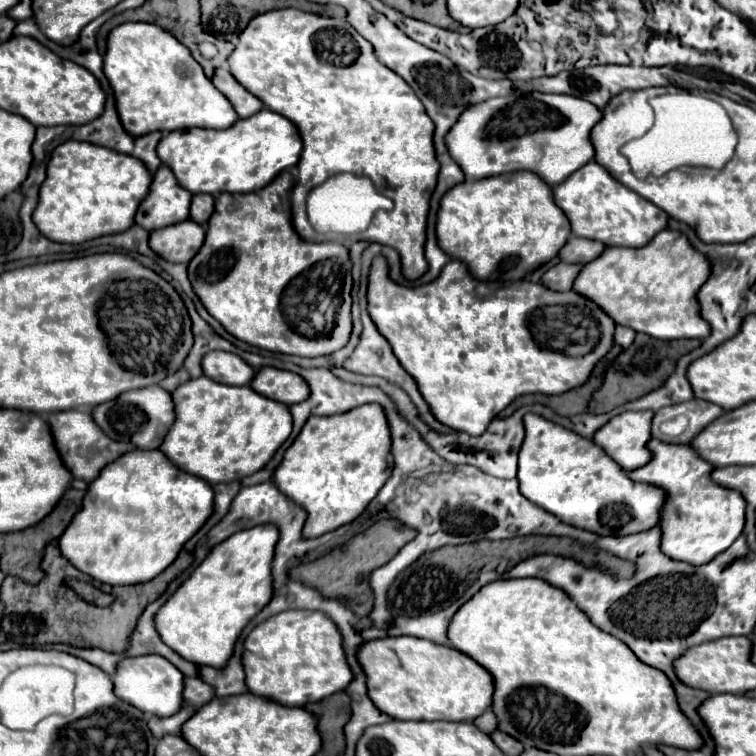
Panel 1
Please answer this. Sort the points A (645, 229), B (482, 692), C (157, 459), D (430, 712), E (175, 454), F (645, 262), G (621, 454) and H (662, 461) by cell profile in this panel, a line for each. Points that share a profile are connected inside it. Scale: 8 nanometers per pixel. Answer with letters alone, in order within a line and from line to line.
A
B D
C
E
F
G
H

